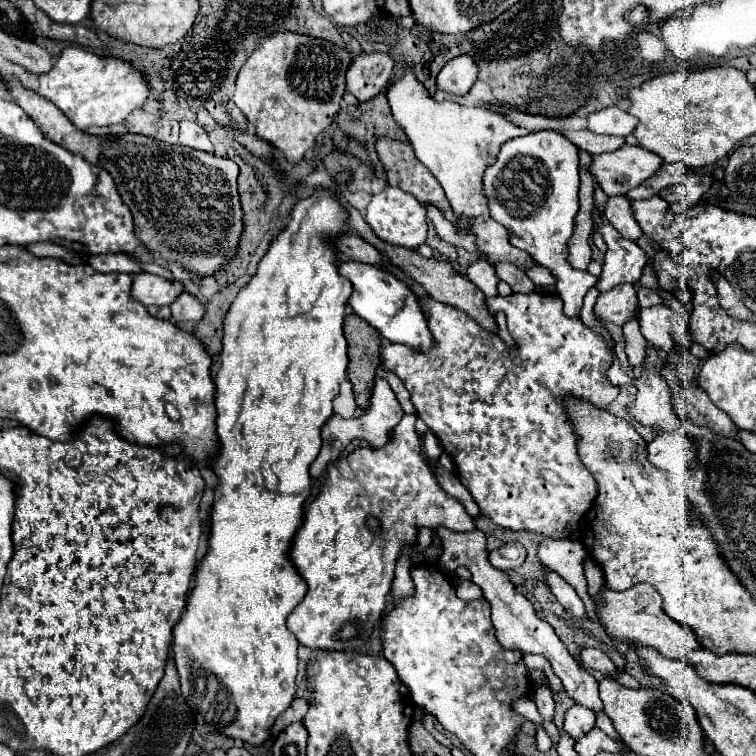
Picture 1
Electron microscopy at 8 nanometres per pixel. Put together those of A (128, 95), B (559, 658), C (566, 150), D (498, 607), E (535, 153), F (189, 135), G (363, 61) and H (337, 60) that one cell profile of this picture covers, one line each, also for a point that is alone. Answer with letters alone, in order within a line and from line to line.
A
B D
C E
F
G
H

